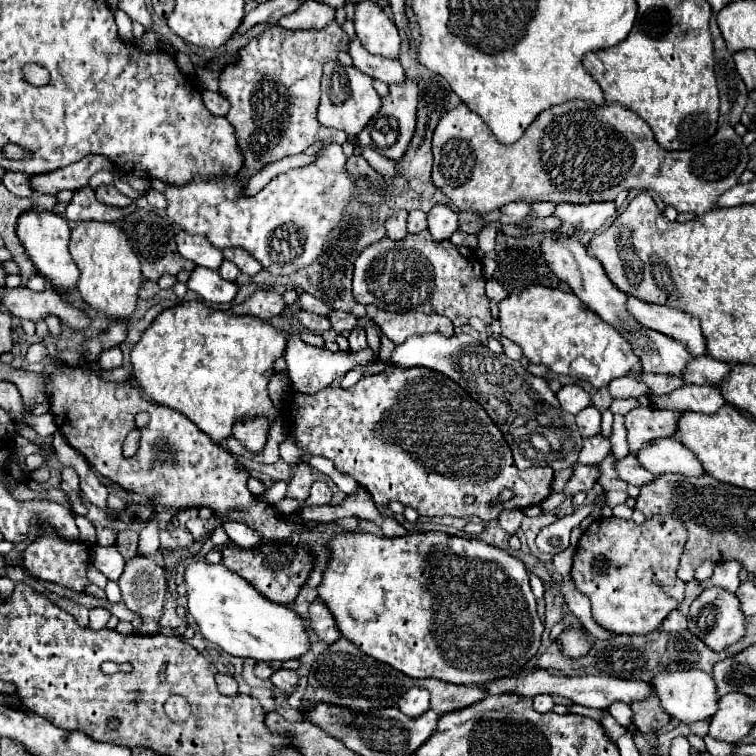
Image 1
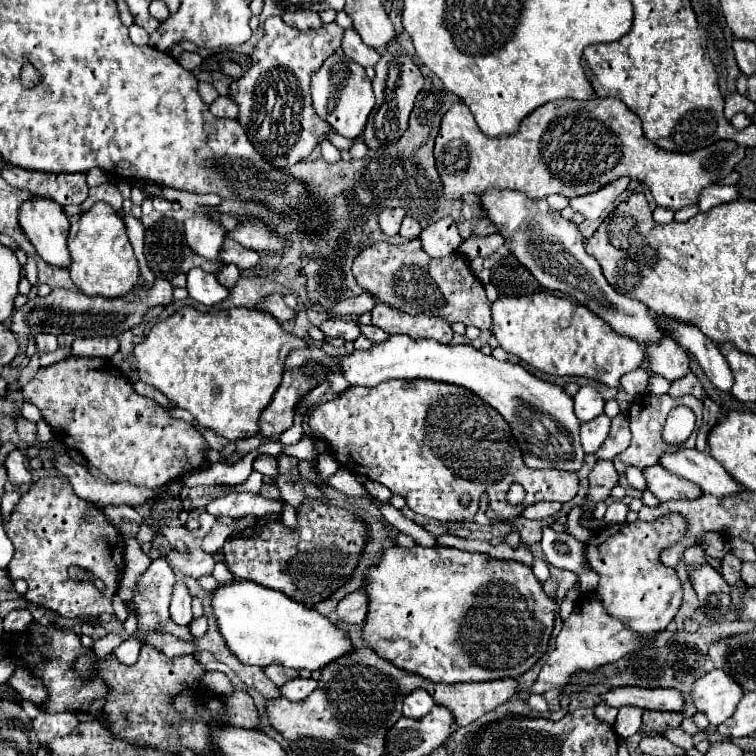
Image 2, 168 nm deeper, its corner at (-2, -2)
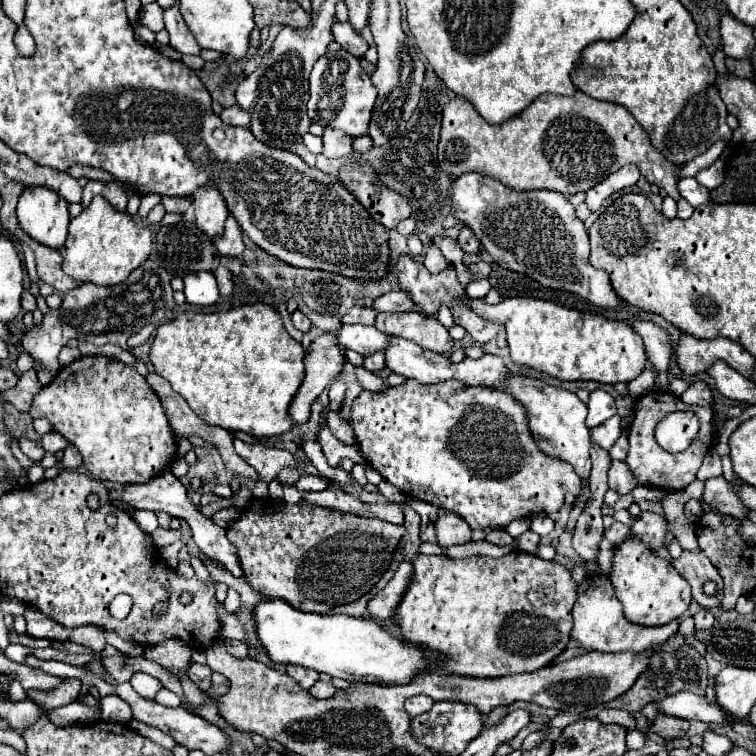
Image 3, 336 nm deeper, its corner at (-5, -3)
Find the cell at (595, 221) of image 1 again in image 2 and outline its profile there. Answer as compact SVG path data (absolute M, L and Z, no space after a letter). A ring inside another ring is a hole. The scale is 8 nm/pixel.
M617 179L615 183L603 187L603 191L569 199L569 207L573 207L573 211L581 213L585 219L601 219L615 205L617 197L627 189L627 185L629 179Z

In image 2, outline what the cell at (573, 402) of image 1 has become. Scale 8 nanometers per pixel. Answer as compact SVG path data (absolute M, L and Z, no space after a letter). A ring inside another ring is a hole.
M591 385L587 387L581 387L577 391L577 395L573 397L573 403L575 403L575 415L577 419L583 423L583 421L591 421L593 417L601 415L603 413L603 397L599 395L599 391Z

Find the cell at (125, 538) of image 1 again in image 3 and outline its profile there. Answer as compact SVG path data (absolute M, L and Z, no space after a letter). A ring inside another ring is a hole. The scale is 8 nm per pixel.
M158 528L152 534L152 540L154 540L154 544L158 548L160 546L166 546L166 544L172 544L172 542L178 542L180 540L180 530L164 530L164 528Z

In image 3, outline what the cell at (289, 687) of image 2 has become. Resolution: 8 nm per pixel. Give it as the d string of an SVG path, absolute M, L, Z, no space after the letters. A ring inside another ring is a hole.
M318 680L312 688L310 688L310 694L316 696L316 698L330 698L336 694L336 686L332 682L322 682Z

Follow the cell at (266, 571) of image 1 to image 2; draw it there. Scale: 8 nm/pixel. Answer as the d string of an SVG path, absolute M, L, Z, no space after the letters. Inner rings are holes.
M305 501L297 513L297 521L297 531L289 531L281 521L267 521L259 533L231 537L223 547L223 555L233 577L277 589L287 597L313 607L339 589L353 573L367 531L359 517L347 509L321 501Z

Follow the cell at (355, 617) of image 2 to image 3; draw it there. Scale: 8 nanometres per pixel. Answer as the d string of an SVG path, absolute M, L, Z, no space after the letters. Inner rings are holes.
M402 562L398 572L394 574L394 578L388 582L388 586L378 594L374 596L370 602L368 602L368 612L372 618L376 620L390 620L394 618L396 614L396 608L398 604L402 602L406 588L410 584L410 576L414 574L414 566L412 562Z

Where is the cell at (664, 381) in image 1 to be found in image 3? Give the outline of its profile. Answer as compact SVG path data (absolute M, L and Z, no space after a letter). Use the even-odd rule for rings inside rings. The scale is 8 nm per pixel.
M694 382L680 398L686 404L698 404L698 406L712 406L712 402L714 402L712 392L710 392L708 384L704 384L704 382Z

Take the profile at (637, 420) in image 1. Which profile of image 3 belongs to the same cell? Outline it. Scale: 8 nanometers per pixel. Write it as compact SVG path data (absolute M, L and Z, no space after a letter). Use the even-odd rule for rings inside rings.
M652 390L650 394L642 396L636 402L634 422L632 422L632 428L628 432L628 440L630 440L630 452L628 452L626 464L640 478L642 486L656 486L656 488L666 488L666 490L682 490L690 482L696 480L696 472L698 472L698 468L702 464L704 454L712 450L712 442L714 442L712 410L710 408L702 408L702 406L688 406L678 396L674 396L670 392ZM672 410L694 410L694 414L700 418L700 434L694 438L694 442L690 444L688 450L678 452L678 454L670 454L670 452L662 450L658 446L656 438L654 438L654 428L656 428L658 420L662 420L662 416L666 416Z

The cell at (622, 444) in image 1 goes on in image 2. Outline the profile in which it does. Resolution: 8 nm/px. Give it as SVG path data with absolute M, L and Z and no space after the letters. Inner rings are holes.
M627 467L627 471L625 471L625 479L627 479L627 483L629 485L633 485L633 487L637 487L637 489L645 489L645 483L643 483L643 473L637 469L637 467Z

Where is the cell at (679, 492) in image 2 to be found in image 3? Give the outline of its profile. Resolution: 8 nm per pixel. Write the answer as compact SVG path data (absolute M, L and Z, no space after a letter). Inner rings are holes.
M722 476L706 480L706 490L702 496L712 508L722 510L724 514L730 514L738 520L746 520L750 508L744 506L742 498L738 496L738 490L732 488Z

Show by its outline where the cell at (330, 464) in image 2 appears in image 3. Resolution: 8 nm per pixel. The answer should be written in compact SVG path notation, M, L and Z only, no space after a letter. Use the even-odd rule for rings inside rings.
M324 426L324 428L320 430L318 442L320 442L322 452L324 452L324 456L326 456L326 460L328 460L330 466L336 466L344 456L355 456L356 464L366 464L366 460L359 448L356 445L348 446L342 444L342 442L328 430L328 426Z

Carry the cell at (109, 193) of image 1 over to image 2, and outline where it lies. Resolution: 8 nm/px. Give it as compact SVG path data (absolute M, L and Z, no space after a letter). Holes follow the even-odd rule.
M103 183L103 185L99 185L99 187L91 187L91 189L89 189L89 197L87 197L79 207L81 207L81 211L87 211L87 209L91 209L91 205L97 203L97 201L109 203L115 211L121 211L121 205L123 205L123 197L121 197L119 189L117 189L113 183Z

